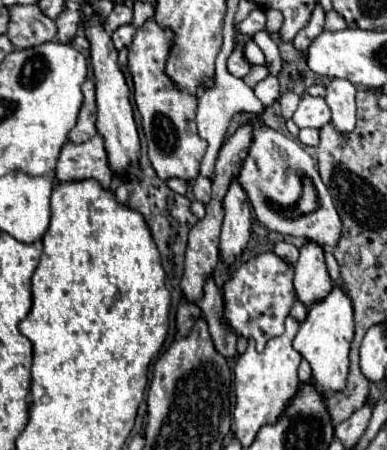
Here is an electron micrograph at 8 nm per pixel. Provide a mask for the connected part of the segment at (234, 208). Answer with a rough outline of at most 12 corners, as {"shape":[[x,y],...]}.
{"shape":[[238,178],[224,196],[220,252],[226,264],[246,248],[250,208]]}

